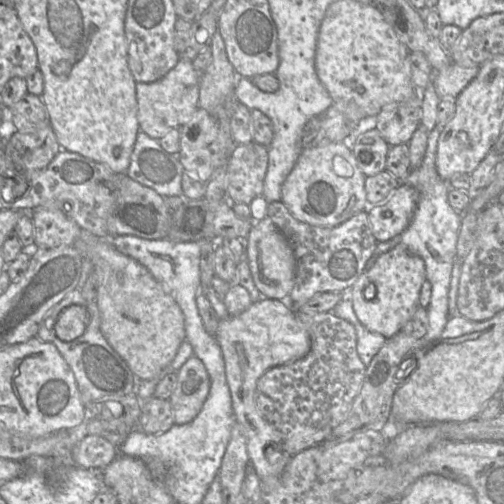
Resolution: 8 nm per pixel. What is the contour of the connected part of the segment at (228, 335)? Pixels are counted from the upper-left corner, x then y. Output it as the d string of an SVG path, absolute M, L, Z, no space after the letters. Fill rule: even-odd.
M265 297L252 303L237 316L220 319L214 338L224 358L235 420L244 430L250 463L263 486L266 478L281 477L291 455L283 449L280 430L273 427L256 406L257 381L270 368L305 357L310 351L311 339L295 309L287 301Z

